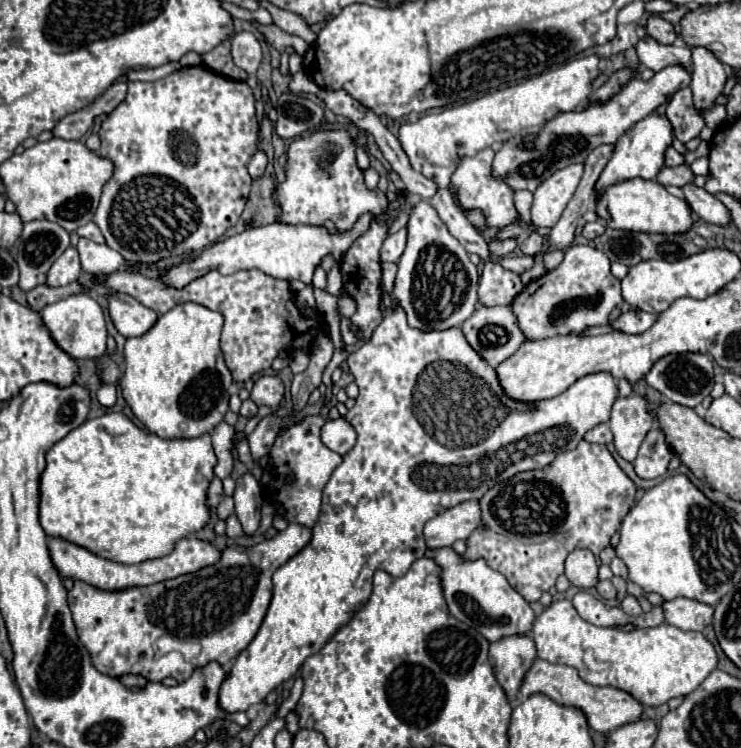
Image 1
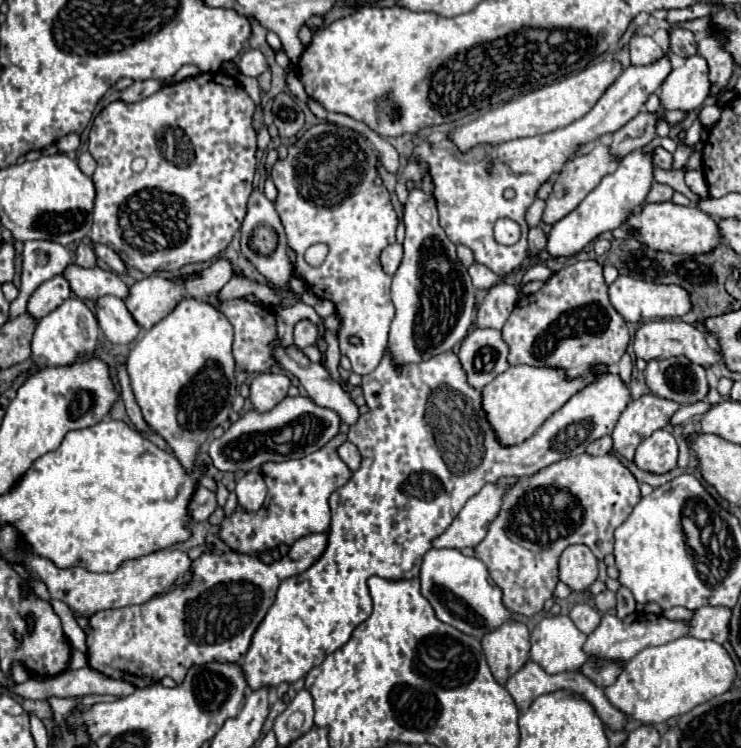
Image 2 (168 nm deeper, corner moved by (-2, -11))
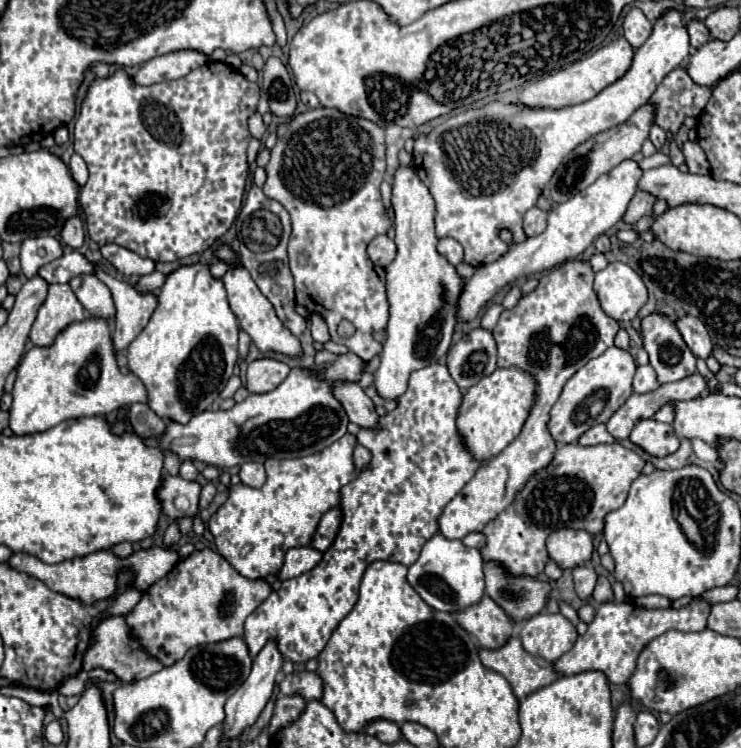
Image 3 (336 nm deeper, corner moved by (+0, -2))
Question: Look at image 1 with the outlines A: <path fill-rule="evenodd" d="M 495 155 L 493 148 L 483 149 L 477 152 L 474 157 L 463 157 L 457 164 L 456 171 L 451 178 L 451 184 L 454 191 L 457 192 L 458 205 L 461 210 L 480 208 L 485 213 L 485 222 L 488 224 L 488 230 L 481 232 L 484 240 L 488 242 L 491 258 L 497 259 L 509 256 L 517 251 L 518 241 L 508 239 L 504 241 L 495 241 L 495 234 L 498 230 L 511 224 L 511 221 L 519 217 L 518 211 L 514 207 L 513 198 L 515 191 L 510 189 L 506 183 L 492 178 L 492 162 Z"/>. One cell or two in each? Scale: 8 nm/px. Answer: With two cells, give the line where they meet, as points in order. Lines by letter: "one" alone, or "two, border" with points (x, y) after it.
A: one

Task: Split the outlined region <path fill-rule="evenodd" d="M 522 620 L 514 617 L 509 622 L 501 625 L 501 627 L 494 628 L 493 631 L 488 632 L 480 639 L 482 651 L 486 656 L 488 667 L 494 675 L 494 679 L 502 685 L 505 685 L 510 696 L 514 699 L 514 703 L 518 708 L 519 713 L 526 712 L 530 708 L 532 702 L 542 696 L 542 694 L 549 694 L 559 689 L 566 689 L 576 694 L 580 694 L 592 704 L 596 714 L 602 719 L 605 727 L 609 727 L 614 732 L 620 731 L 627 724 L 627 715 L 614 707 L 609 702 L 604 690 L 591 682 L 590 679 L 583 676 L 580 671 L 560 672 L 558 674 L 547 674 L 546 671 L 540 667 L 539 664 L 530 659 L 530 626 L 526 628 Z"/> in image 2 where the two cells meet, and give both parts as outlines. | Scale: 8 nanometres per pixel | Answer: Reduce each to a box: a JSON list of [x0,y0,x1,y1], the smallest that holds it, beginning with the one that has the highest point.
[[480,617,530,685],[505,659,627,732]]

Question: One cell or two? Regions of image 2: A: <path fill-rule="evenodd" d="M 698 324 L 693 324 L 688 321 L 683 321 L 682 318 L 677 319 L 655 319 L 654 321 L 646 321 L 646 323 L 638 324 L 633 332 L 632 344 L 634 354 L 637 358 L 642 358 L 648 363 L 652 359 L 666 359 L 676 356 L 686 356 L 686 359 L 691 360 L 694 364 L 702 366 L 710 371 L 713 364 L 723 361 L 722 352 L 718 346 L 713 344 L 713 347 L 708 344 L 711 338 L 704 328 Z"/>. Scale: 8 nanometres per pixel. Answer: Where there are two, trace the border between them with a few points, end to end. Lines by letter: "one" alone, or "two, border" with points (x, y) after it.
A: one

